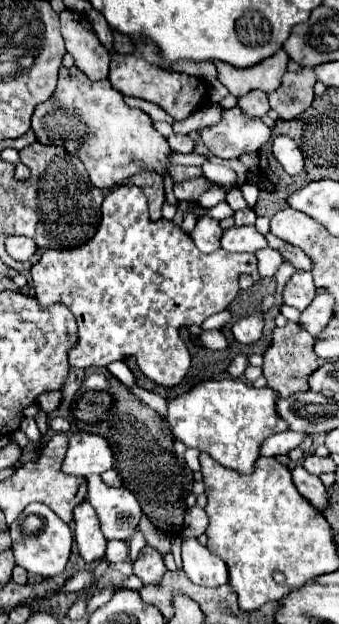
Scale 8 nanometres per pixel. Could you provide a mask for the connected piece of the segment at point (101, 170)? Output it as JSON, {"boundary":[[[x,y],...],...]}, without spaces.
{"boundary":[[[73,67],[59,69],[59,83],[55,93],[41,105],[37,105],[31,117],[31,129],[39,143],[63,145],[69,153],[75,153],[87,167],[87,173],[95,187],[109,189],[127,177],[139,173],[139,169],[169,169],[173,181],[199,177],[199,167],[183,167],[169,163],[169,145],[159,135],[147,113],[131,109],[123,95],[105,81],[89,81],[85,73]]]}

